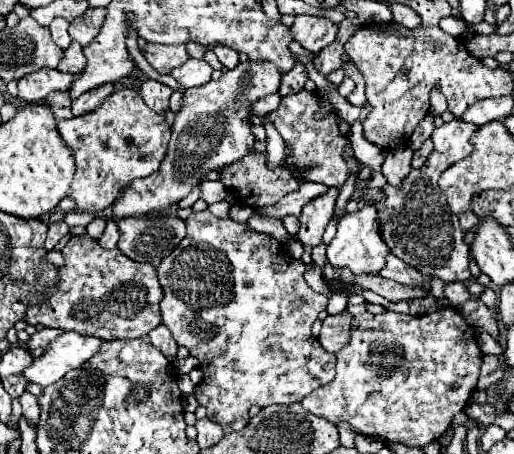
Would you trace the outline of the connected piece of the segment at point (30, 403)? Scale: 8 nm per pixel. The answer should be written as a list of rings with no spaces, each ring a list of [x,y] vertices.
[[[25,391],[21,397],[19,397],[19,401],[21,401],[21,405],[23,405],[23,413],[25,413],[25,417],[29,417],[31,421],[39,421],[39,397],[35,397],[35,395],[31,395],[29,391]]]

